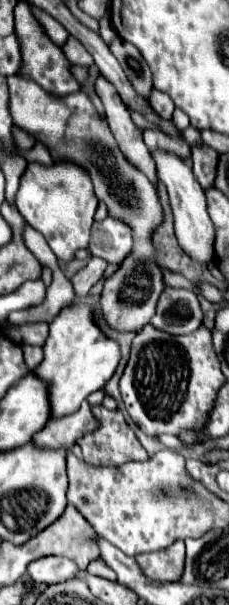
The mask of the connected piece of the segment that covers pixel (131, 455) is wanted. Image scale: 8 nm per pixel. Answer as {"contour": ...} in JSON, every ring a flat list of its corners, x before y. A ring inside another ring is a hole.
{"contour":[[95,405,91,407,95,419,99,421,99,427,87,435,83,435,77,445,83,451,83,459,89,465,101,465,101,467,121,467,123,463,129,461,145,461,147,459,147,451,141,447,139,439,135,437,133,429,127,425,127,421,123,419,123,413,119,409,109,411,103,405]]}

